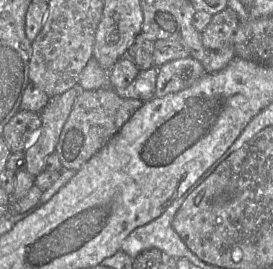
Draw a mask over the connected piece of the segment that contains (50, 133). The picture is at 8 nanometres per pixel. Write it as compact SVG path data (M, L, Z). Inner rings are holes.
M79 85L68 89L63 94L50 98L47 105L39 113L42 121L37 138L27 143L25 149L26 170L36 177L45 170L48 155L55 152L63 126L81 91Z

